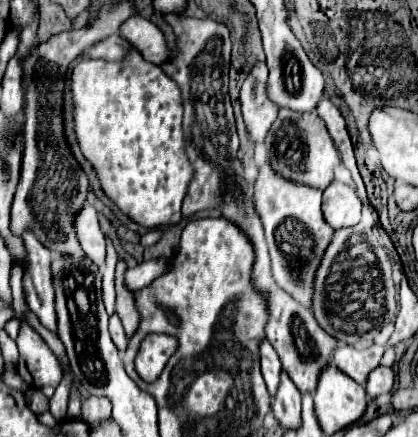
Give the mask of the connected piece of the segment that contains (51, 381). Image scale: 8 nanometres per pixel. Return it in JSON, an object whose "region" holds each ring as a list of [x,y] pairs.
{"region":[[[22,319],[22,329],[16,337],[20,359],[16,369],[20,377],[34,387],[58,387],[62,381],[62,367],[44,339]]]}

